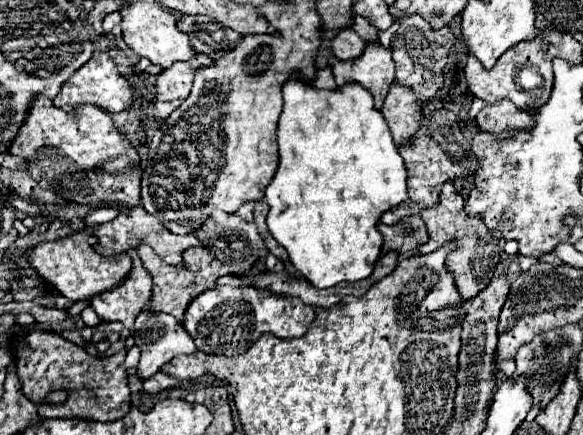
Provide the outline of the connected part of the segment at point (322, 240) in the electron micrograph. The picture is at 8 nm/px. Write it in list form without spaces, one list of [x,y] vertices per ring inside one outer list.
[[[296,74],[296,78],[290,78],[284,82],[282,96],[284,96],[284,110],[282,110],[282,116],[278,122],[278,138],[276,138],[276,142],[278,142],[278,170],[264,190],[264,200],[270,206],[270,212],[266,216],[268,230],[274,236],[274,240],[288,250],[288,258],[290,258],[292,266],[316,288],[330,288],[330,286],[336,286],[338,282],[364,280],[372,274],[374,262],[378,260],[380,248],[382,248],[382,234],[376,230],[380,214],[406,200],[406,168],[404,168],[402,156],[398,154],[398,146],[394,144],[394,140],[390,136],[390,130],[388,130],[386,120],[382,118],[382,112],[374,108],[372,94],[364,86],[360,86],[358,82],[348,82],[346,86],[336,88],[336,90],[320,90],[314,84],[300,80],[300,76]]]

